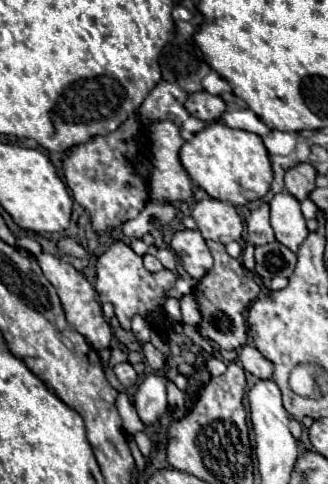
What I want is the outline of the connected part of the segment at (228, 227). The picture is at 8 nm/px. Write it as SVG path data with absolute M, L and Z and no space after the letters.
M201 200L193 208L191 216L195 218L199 232L205 240L215 240L221 244L239 242L245 232L245 224L237 210L221 200Z

